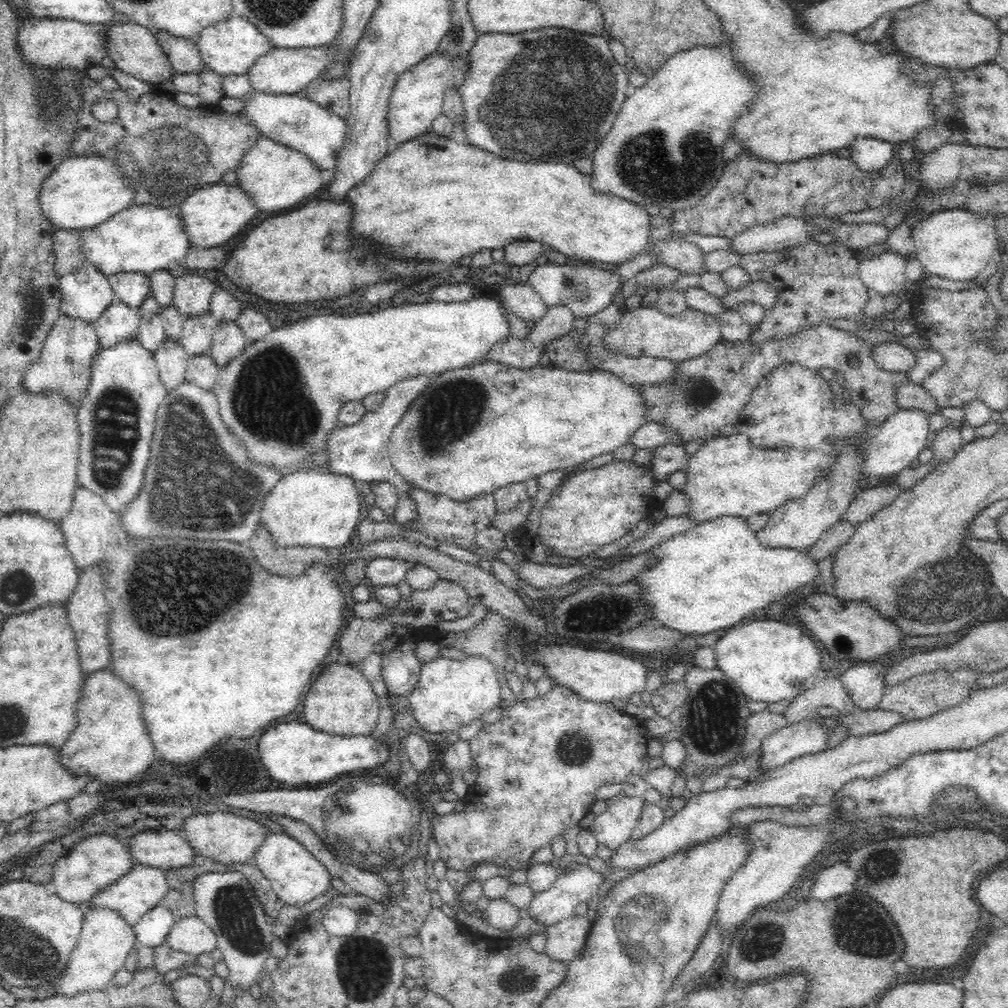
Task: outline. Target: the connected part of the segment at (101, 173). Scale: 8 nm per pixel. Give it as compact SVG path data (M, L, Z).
M101 155L64 158L44 178L38 192L43 216L56 229L83 230L106 222L113 214L133 204L135 191L124 185L119 166Z

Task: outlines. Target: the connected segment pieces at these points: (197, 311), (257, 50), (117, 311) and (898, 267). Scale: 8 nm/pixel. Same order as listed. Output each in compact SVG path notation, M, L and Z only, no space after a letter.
M191 273L184 274L175 278L172 305L185 317L200 317L208 312L216 288L216 282L210 281L208 278Z
M233 14L228 20L215 22L200 29L194 41L201 61L208 69L221 76L247 74L247 70L260 54L274 48L257 26L237 14Z
M116 296L93 323L101 348L113 348L118 343L135 341L139 325L139 309L122 304Z
M890 250L858 262L858 275L869 289L874 289L878 294L898 293L903 290L906 284L906 277L904 275L905 265L906 258L904 255Z

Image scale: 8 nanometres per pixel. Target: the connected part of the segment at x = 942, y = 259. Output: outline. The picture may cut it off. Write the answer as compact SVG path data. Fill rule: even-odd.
M946 210L921 219L912 229L912 238L915 244L912 255L919 260L922 270L948 280L973 280L996 253L994 227L967 210Z

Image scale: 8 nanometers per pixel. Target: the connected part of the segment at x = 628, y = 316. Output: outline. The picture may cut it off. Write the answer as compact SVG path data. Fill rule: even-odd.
M653 306L627 309L623 320L605 336L609 348L633 358L652 357L674 363L698 358L722 341L720 323L714 315L686 308L679 315L664 314Z

